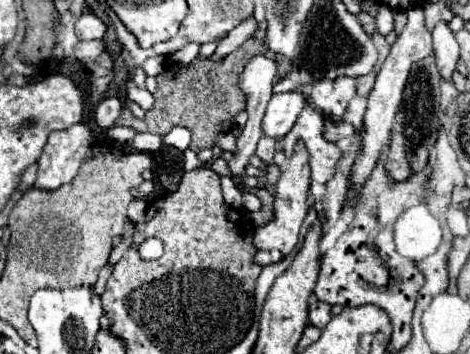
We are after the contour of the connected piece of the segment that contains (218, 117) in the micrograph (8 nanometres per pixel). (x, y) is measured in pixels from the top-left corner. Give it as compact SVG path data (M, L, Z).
M246 41L234 53L226 55L220 61L210 63L212 59L196 57L190 65L176 65L164 69L158 79L158 89L154 93L156 107L146 113L146 121L138 121L132 111L122 109L116 125L132 127L140 133L166 135L172 127L186 127L192 133L192 149L200 151L214 145L214 137L230 129L236 113L244 109L244 93L240 91L238 77L250 57L258 55L258 41Z

